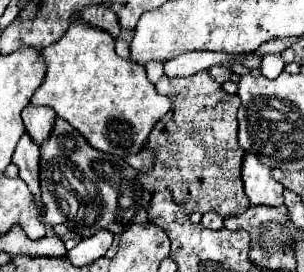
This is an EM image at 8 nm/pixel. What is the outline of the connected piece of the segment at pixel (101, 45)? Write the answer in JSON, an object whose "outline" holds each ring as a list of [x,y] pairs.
{"outline":[[[72,22],[58,42],[40,50],[40,56],[46,64],[46,76],[42,80],[42,86],[36,88],[32,104],[54,108],[56,116],[70,122],[96,150],[116,156],[140,152],[154,124],[170,110],[170,100],[154,90],[154,84],[150,84],[146,78],[144,66],[118,58],[118,54],[114,52],[114,38],[110,34],[104,34],[104,30],[88,26],[86,22]]]}

